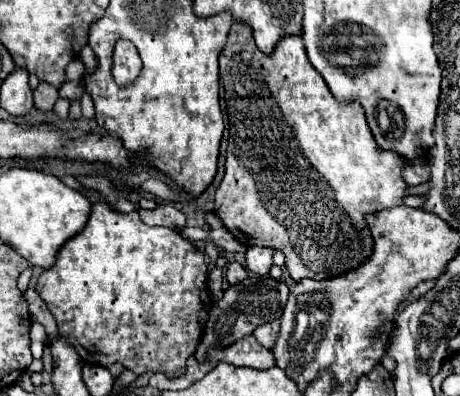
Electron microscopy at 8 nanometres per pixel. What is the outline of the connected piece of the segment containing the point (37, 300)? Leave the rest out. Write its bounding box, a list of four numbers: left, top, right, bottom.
[25,289,57,343]

